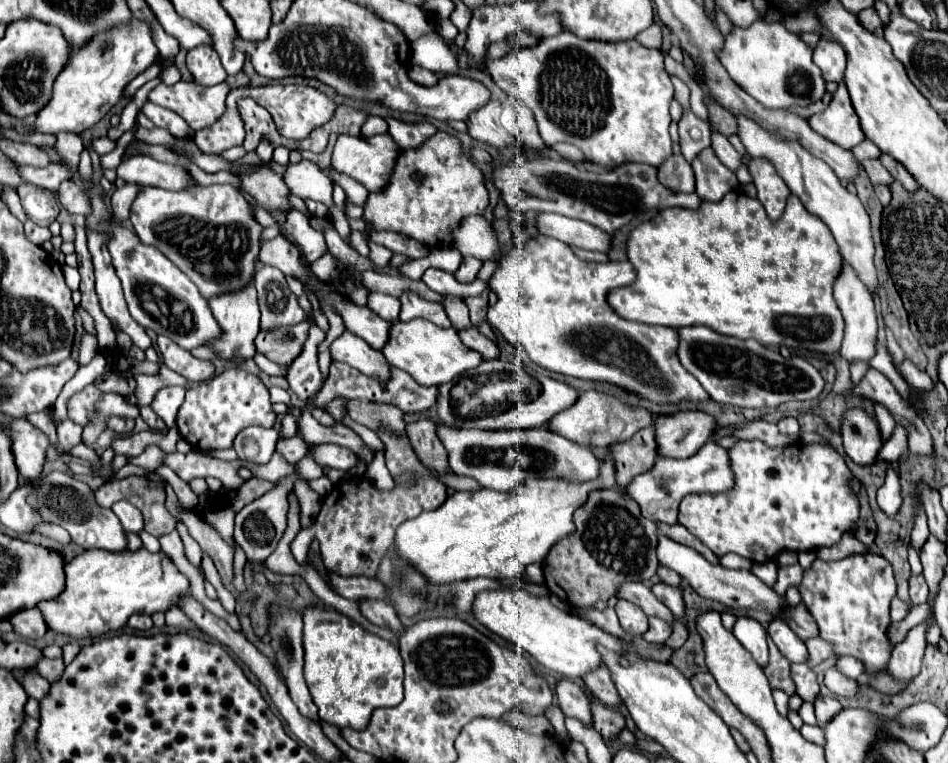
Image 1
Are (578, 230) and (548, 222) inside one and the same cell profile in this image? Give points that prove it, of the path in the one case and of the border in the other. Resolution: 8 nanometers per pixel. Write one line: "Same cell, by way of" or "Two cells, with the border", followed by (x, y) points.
Same cell, by way of (563, 226)

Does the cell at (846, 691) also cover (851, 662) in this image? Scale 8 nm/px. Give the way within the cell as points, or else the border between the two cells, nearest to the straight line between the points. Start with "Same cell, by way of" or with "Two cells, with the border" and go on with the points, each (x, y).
Two cells, with the border (834, 664), (838, 666), (838, 668), (842, 672), (844, 672), (846, 676), (856, 679)

